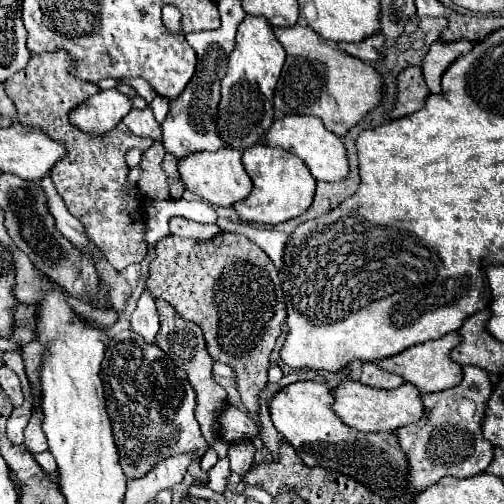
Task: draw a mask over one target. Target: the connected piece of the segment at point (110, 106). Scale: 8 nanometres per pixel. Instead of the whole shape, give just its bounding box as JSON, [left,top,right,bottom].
[69,90,129,136]

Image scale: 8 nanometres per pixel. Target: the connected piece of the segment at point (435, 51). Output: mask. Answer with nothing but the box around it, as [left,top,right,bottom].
[421,40,473,92]

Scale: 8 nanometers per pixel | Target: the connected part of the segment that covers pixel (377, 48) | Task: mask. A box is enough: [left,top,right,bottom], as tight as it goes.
[337,34,383,62]

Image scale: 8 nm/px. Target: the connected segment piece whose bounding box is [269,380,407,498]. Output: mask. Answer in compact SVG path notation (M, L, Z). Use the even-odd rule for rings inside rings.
M295 382L281 388L269 398L269 414L277 432L297 450L309 468L327 468L347 474L363 482L379 498L403 496L407 462L395 434L365 434L345 426L331 408L333 396L327 384L321 382Z

